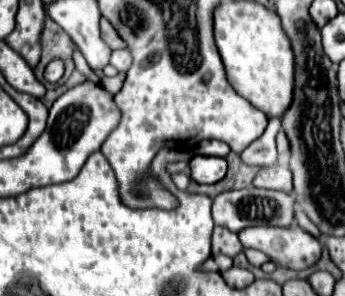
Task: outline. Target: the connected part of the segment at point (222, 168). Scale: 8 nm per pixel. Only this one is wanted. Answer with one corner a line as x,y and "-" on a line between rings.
194,155
190,161
190,177
196,183
218,183
224,179
228,171
228,163
222,157
204,157

